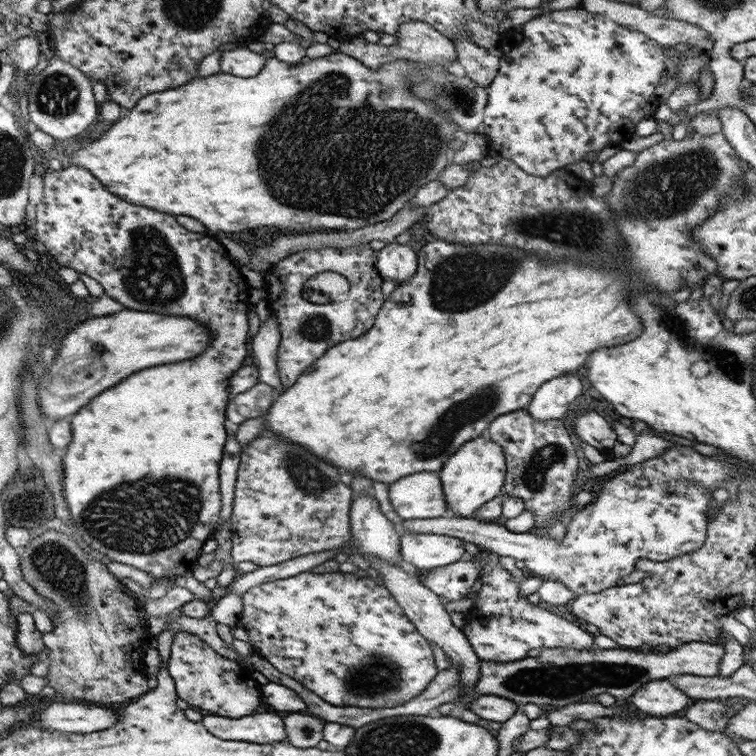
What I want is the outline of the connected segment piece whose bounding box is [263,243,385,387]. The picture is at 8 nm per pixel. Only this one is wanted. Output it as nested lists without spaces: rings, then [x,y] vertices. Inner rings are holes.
[[[370,243],[347,248],[306,249],[281,259],[266,272],[263,280],[269,289],[266,299],[281,332],[276,357],[277,371],[285,387],[294,385],[304,370],[330,347],[358,338],[372,328],[385,301],[381,287],[384,278],[376,269],[376,258],[377,252],[370,247]],[[326,271],[337,272],[348,279],[350,286],[346,301],[312,304],[302,296],[304,283]]]

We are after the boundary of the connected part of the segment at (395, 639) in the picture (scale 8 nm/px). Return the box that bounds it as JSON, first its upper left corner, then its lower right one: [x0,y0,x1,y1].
[238,571,438,708]

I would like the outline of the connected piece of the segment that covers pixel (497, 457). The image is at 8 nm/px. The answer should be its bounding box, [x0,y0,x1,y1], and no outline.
[438,437,506,517]

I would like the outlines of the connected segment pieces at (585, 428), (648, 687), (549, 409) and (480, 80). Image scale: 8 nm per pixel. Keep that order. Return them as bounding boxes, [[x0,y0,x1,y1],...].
[[575,410,618,454],[632,679,690,717],[528,374,582,422],[453,36,500,87]]

